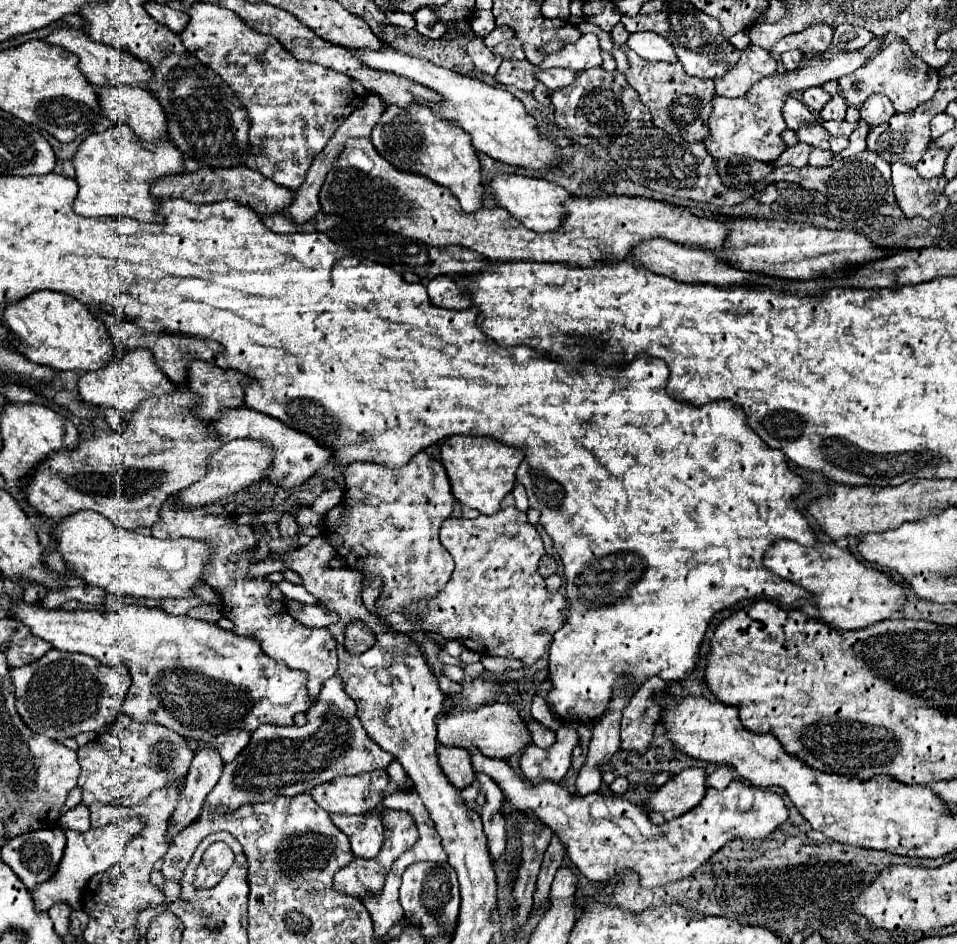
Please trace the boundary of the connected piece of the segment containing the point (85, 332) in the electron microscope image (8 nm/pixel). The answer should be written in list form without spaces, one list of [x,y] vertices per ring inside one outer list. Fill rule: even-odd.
[[[49,290],[33,292],[29,298],[7,304],[1,324],[11,330],[11,342],[15,342],[15,348],[25,358],[57,370],[97,370],[115,356],[113,342],[105,326],[97,318],[91,318],[91,312],[85,304],[67,294]]]

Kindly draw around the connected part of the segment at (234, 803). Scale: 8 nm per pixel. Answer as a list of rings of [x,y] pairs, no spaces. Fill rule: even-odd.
[[[335,674],[323,684],[317,702],[309,708],[305,726],[259,726],[259,730],[251,734],[247,748],[223,766],[221,780],[207,794],[205,804],[209,808],[223,806],[225,810],[237,810],[245,804],[269,802],[275,796],[297,796],[337,776],[387,768],[391,760],[393,756],[365,734],[357,706],[343,690],[343,678]]]

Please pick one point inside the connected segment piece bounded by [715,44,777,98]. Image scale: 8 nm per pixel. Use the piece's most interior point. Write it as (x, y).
(755, 62)

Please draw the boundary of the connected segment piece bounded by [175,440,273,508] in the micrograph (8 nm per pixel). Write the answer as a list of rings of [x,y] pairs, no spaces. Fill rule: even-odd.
[[[233,440],[229,444],[223,444],[219,450],[215,450],[207,458],[207,474],[199,482],[191,484],[183,492],[175,496],[175,504],[179,508],[197,508],[197,506],[207,506],[213,502],[219,502],[221,498],[227,498],[253,482],[261,480],[265,470],[271,464],[271,448],[265,446],[263,442],[253,442],[253,440]]]

